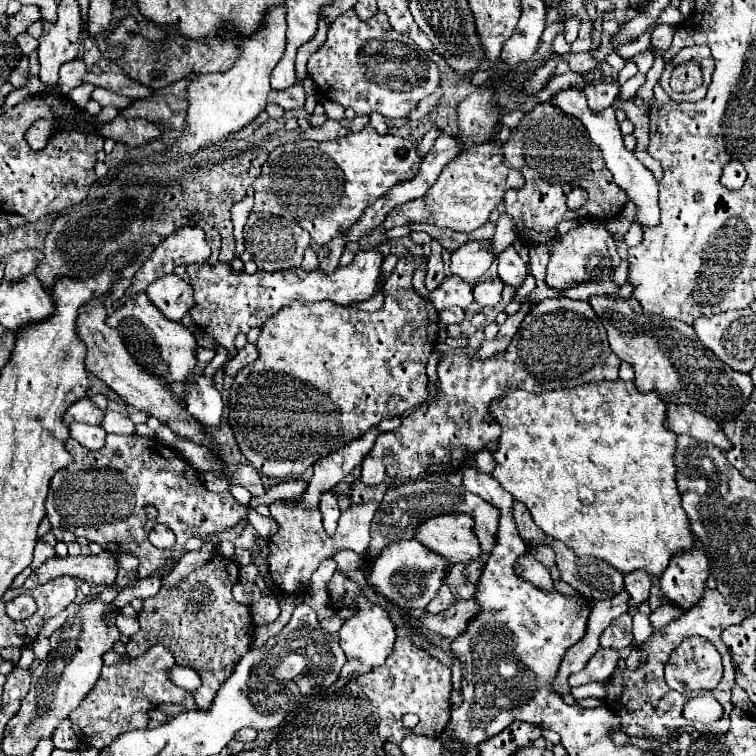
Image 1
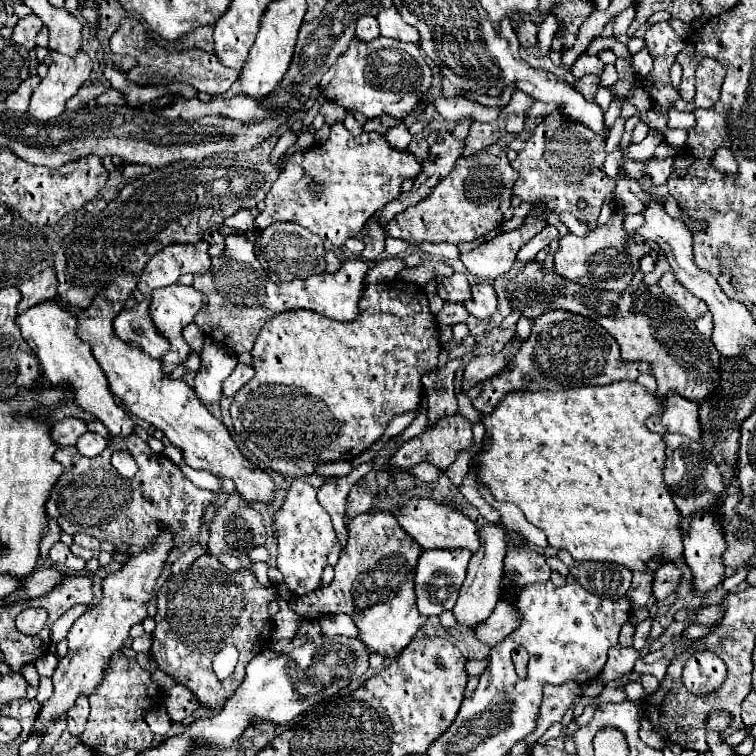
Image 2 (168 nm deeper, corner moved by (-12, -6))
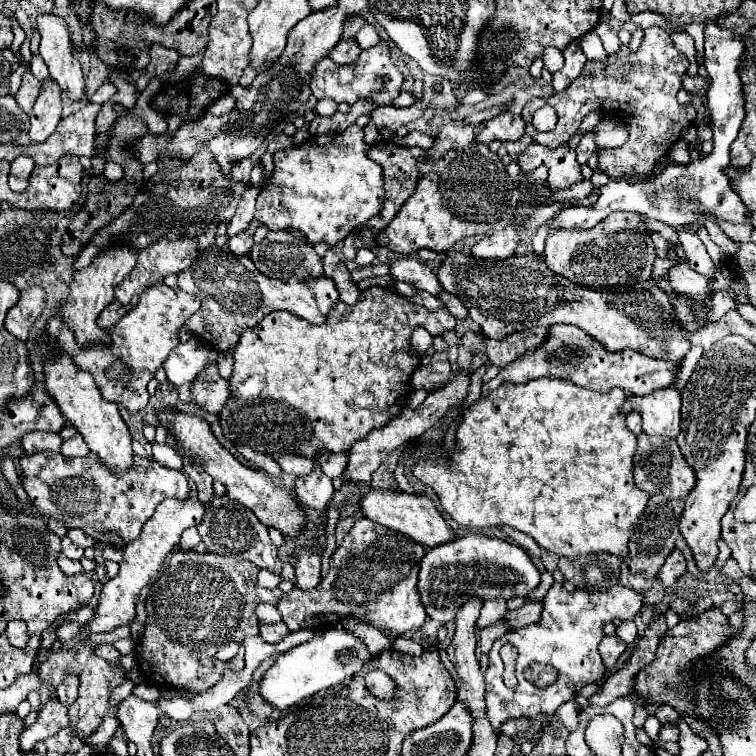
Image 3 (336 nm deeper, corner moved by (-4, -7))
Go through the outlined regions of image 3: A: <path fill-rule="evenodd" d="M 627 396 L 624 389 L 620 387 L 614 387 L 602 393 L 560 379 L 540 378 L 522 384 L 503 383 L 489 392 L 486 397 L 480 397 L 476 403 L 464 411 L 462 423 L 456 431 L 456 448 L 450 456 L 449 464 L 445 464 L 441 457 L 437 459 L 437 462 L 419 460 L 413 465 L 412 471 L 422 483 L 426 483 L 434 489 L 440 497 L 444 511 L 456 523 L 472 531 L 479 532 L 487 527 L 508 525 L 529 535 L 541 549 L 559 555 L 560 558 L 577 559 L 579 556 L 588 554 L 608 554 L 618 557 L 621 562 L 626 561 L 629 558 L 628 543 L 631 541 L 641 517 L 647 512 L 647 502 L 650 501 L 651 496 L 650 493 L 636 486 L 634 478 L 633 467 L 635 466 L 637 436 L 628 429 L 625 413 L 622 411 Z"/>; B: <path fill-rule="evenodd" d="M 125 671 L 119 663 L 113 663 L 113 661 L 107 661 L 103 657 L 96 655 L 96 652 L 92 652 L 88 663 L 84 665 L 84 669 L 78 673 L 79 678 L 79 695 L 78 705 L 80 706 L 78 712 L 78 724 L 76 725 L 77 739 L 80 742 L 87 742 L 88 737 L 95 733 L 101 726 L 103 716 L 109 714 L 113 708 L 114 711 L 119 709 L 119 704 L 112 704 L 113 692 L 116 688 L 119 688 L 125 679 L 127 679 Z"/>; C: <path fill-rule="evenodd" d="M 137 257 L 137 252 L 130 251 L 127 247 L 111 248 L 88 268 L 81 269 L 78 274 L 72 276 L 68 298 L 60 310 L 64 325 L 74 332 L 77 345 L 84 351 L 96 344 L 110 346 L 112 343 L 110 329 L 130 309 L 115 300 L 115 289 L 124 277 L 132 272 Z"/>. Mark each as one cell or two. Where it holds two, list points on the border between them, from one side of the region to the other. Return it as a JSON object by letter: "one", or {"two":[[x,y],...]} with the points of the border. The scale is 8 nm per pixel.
{"A":"one","B":"one","C":{"two":[[114,300],[96,319],[96,322],[108,332]]}}

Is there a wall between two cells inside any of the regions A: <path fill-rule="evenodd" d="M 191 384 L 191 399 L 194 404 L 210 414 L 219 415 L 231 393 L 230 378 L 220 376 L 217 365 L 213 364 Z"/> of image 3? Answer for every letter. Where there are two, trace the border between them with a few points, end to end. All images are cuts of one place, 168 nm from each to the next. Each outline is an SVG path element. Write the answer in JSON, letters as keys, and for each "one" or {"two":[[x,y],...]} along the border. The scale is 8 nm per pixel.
{"A":"one"}

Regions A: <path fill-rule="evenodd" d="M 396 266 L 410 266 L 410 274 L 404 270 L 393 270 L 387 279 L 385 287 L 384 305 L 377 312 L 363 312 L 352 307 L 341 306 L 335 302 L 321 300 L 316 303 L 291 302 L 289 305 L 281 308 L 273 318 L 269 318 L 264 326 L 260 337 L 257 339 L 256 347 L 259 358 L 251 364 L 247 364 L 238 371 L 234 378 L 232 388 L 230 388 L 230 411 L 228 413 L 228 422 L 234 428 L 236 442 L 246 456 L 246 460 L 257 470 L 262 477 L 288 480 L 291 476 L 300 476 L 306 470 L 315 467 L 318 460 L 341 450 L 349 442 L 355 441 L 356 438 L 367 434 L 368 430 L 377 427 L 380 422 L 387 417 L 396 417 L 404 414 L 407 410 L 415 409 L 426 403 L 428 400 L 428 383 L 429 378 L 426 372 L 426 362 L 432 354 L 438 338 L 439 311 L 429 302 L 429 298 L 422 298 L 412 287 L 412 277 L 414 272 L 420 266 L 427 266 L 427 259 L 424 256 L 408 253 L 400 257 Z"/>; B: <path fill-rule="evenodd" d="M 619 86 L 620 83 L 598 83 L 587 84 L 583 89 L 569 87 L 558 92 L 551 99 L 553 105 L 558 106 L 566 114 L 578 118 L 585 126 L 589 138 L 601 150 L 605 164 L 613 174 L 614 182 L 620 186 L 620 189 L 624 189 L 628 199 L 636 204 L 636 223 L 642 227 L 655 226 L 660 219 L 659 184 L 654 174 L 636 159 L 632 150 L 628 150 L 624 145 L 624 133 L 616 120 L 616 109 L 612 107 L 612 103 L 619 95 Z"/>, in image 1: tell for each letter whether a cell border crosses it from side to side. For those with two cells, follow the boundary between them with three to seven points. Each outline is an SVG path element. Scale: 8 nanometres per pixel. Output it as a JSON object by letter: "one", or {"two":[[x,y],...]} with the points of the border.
{"A":"one","B":{"two":[[583,89],[586,102],[592,109],[598,110],[611,105]]}}

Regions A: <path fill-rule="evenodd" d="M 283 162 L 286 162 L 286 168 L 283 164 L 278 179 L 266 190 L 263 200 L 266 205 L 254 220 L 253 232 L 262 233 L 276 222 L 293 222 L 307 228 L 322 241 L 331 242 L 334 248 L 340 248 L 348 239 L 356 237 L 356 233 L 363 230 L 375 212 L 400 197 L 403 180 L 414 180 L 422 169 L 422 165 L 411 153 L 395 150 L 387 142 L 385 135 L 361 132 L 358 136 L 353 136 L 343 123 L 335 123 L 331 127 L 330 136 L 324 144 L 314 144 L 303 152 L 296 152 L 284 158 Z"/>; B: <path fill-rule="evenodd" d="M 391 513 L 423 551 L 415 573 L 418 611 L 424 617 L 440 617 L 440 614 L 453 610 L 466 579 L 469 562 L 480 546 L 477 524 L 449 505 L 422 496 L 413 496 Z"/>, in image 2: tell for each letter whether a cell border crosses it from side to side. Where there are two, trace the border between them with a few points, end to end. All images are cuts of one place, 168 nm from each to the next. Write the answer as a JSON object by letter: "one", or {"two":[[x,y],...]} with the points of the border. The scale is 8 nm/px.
{"A":"one","B":{"two":[[422,550],[463,547],[473,552]]}}

